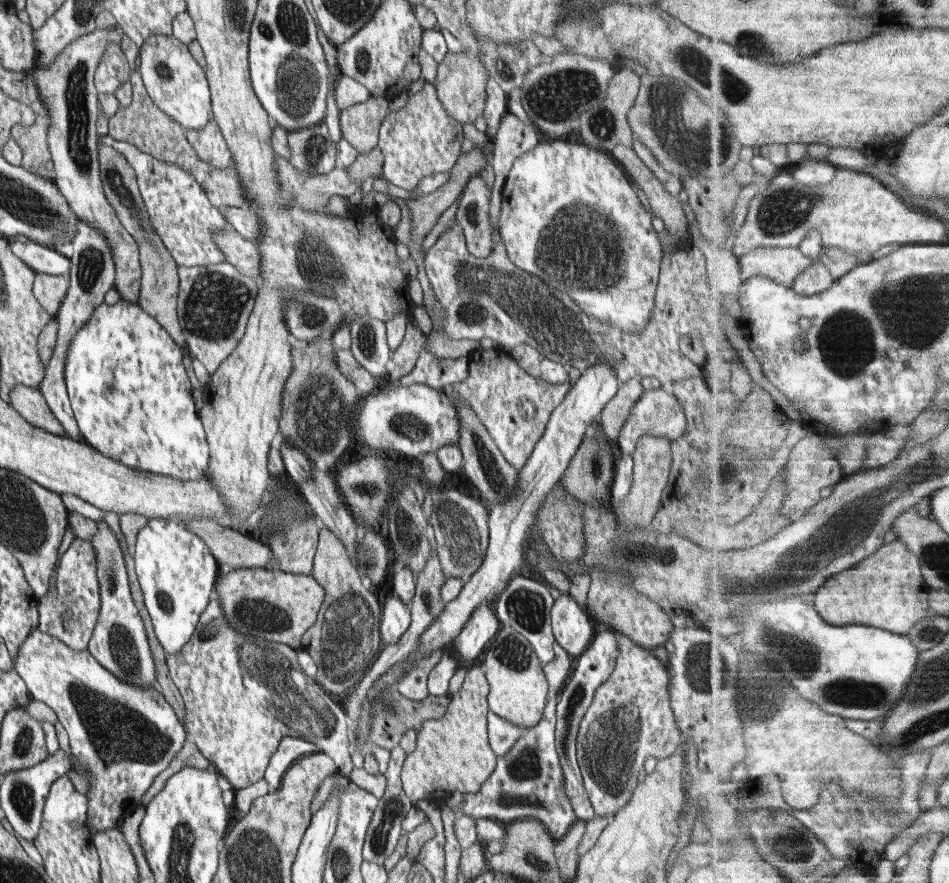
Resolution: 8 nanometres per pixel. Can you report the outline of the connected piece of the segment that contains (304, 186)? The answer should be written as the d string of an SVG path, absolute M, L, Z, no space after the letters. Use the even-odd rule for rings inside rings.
M275 156L283 195L307 211L324 208L333 196L349 197L361 188L363 181L353 181L347 167L336 166L327 173L299 171L285 157Z

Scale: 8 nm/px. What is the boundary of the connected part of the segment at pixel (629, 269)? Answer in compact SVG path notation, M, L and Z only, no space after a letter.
M565 138L560 141L540 142L532 150L514 159L502 189L500 234L502 242L508 251L508 260L529 274L539 276L540 280L543 280L548 286L557 288L560 292L568 293L568 296L571 296L571 299L588 316L610 322L616 328L622 328L624 332L645 330L656 306L655 296L658 288L661 262L663 261L663 248L657 236L659 226L638 198L636 191L634 191L634 184L629 182L626 174L614 164L614 160L608 156L608 152L592 149L588 145L570 142Z

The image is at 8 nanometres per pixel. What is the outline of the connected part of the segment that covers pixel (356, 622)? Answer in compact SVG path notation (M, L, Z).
M320 526L311 574L324 589L326 596L322 609L317 614L317 621L301 638L301 648L317 664L318 670L314 678L316 682L326 693L340 698L349 694L361 681L360 678L377 659L383 645L379 631L382 613L377 592L367 592L358 571L342 541L328 527Z

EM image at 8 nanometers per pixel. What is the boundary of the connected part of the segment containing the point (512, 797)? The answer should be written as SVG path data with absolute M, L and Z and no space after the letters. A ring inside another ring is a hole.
M557 642L553 646L554 660L543 667L548 681L549 691L543 717L536 726L530 727L516 741L508 754L497 757L497 765L490 778L474 794L463 793L465 800L451 809L457 816L488 818L501 823L516 819L533 819L540 821L548 829L556 843L569 831L569 828L580 818L574 814L570 800L564 790L564 773L560 768L556 750L555 726L556 705L559 701L560 688L566 682L566 676L572 666L572 656Z

